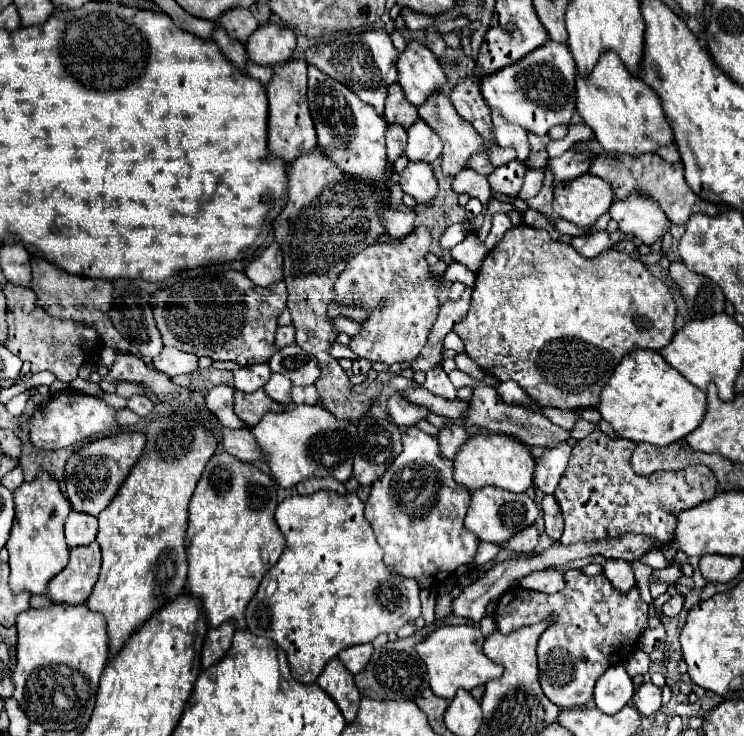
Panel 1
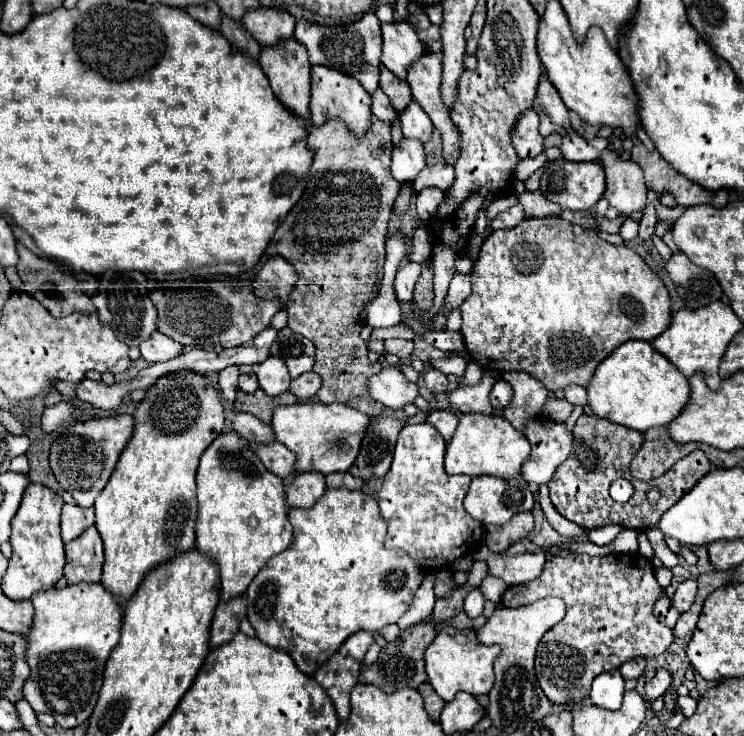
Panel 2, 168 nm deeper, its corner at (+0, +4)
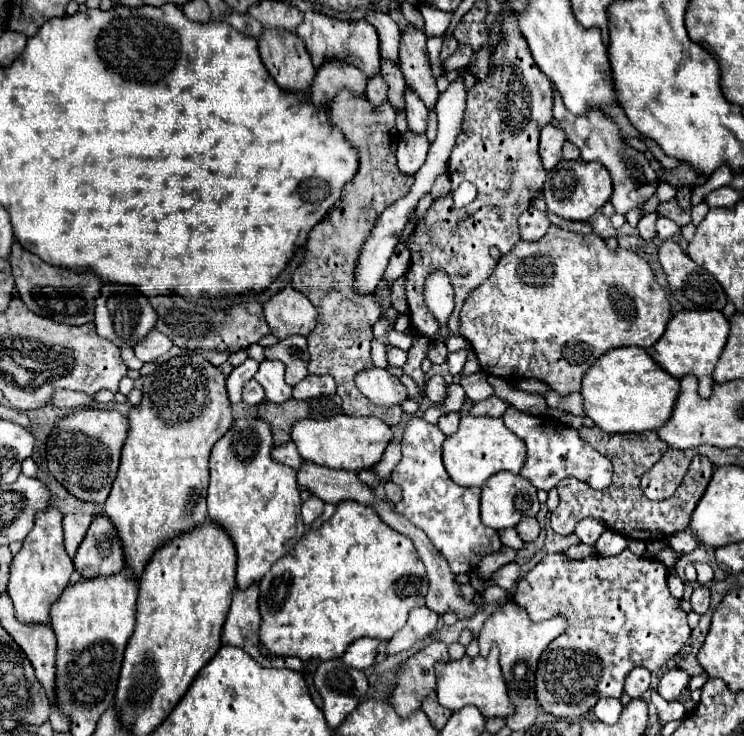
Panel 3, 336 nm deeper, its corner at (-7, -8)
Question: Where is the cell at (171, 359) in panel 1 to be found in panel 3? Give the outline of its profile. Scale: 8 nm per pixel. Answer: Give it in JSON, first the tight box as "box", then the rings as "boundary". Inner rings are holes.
{"box":[134,330,172,362],"boundary":[[[152,330],[148,334],[146,340],[142,340],[136,348],[134,354],[136,358],[140,358],[142,362],[156,362],[160,356],[164,356],[168,350],[172,348],[172,340],[168,340],[168,336],[160,334],[158,330]]]}

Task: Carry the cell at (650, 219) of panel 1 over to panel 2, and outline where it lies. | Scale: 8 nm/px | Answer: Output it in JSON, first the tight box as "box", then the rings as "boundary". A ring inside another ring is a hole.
{"box":[601,150,647,216],"boundary":[[[613,150],[601,152],[601,164],[607,174],[605,198],[609,200],[609,206],[627,216],[633,212],[643,212],[647,206],[647,186],[641,166],[637,162],[623,160]]]}

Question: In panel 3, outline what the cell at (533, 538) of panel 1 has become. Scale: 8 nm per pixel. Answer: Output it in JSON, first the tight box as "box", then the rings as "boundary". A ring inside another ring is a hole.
{"box":[516,518,540,542],"boundary":[[[524,518],[524,520],[516,526],[516,532],[518,532],[518,536],[520,536],[524,542],[536,540],[538,534],[540,534],[538,520],[536,520],[536,518]]]}

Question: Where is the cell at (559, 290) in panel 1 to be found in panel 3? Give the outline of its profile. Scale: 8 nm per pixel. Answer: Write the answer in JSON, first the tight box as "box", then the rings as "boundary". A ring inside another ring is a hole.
{"box":[460,226,670,396],"boundary":[[[550,226],[546,236],[536,240],[536,242],[524,242],[520,240],[512,252],[504,254],[494,272],[488,276],[488,280],[484,284],[480,284],[476,290],[470,292],[470,296],[466,298],[464,302],[464,308],[460,312],[460,336],[464,336],[472,350],[476,352],[478,360],[480,360],[480,368],[484,374],[488,376],[500,376],[500,378],[506,378],[506,380],[514,380],[514,376],[522,376],[522,378],[538,378],[542,382],[546,382],[552,390],[556,390],[558,394],[562,396],[568,396],[572,392],[580,392],[580,386],[582,386],[582,378],[584,374],[594,366],[594,362],[606,354],[608,350],[614,350],[614,348],[624,348],[624,346],[640,346],[640,348],[650,348],[654,346],[660,336],[664,334],[666,330],[666,324],[670,320],[670,304],[668,304],[668,298],[666,298],[666,292],[662,290],[662,286],[656,282],[656,276],[652,274],[650,266],[646,260],[642,260],[636,252],[632,250],[624,250],[624,248],[618,248],[618,250],[608,250],[608,246],[604,244],[604,240],[600,240],[600,236],[596,234],[590,234],[590,236],[580,236],[576,232],[570,232],[570,230],[564,230],[564,228],[558,228],[558,226]]]}

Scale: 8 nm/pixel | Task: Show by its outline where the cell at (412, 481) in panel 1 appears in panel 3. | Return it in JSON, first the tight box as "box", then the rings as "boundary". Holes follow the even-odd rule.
{"box":[390,416,502,574],"boundary":[[[414,416],[406,426],[402,440],[402,460],[394,468],[390,480],[402,488],[402,500],[394,510],[408,518],[416,528],[424,530],[436,550],[448,560],[454,574],[468,574],[486,556],[502,544],[498,532],[484,526],[480,518],[481,489],[458,486],[448,476],[442,464],[442,444],[446,436],[436,424]]]}

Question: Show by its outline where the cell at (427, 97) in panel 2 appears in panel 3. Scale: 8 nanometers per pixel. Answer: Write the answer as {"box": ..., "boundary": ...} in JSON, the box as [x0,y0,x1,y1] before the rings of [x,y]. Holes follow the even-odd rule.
{"box":[398,30,439,110],"boundary":[[[402,30],[399,58],[398,66],[408,86],[416,92],[429,110],[434,109],[439,92],[432,76],[432,66],[426,52],[426,36],[422,30]]]}

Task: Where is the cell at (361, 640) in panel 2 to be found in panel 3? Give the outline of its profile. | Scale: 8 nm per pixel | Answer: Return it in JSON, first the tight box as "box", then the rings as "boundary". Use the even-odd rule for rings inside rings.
{"box":[342,640,378,670],"boundary":[[[356,640],[356,644],[350,644],[348,646],[348,652],[344,652],[342,656],[342,662],[350,668],[356,668],[356,670],[366,670],[370,668],[374,662],[376,662],[376,652],[378,652],[378,640]]]}

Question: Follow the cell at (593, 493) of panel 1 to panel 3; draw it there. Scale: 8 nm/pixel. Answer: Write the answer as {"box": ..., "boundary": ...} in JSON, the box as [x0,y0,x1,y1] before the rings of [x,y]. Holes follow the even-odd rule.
{"box":[550,426,714,544],"boundary":[[[582,426],[578,432],[580,432],[580,438],[586,440],[594,450],[598,450],[600,454],[612,460],[614,478],[612,478],[612,484],[604,490],[588,488],[588,484],[580,484],[580,480],[572,480],[572,478],[562,480],[556,486],[560,494],[560,504],[550,518],[550,526],[556,534],[570,536],[574,534],[574,528],[578,522],[582,522],[584,518],[596,518],[596,520],[602,520],[606,528],[620,532],[630,540],[642,540],[648,544],[656,540],[666,540],[674,532],[684,530],[688,526],[688,518],[694,512],[698,500],[702,498],[714,472],[714,466],[706,456],[694,456],[692,466],[688,468],[674,496],[662,502],[654,502],[654,500],[648,500],[644,492],[640,492],[640,476],[652,464],[656,464],[656,460],[666,452],[666,444],[660,440],[656,432],[648,432],[648,436],[608,436],[600,432],[600,428],[596,426],[592,428]]]}

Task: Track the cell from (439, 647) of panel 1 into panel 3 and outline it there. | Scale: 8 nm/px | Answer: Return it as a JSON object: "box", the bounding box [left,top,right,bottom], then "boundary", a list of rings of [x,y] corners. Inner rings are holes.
{"box":[436,646,514,718],"boundary":[[[494,646],[488,654],[488,658],[484,656],[464,656],[460,660],[448,660],[448,662],[438,662],[436,664],[436,678],[438,678],[438,702],[452,710],[458,712],[462,706],[472,704],[476,706],[486,718],[494,718],[494,716],[508,716],[514,712],[510,700],[508,700],[508,692],[506,692],[506,684],[500,672],[500,664],[498,664],[498,648]]]}

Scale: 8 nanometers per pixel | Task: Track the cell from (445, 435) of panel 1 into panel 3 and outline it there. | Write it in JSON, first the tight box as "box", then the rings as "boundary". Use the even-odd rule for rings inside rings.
{"box":[438,412,460,436],"boundary":[[[450,412],[450,414],[444,414],[438,418],[438,428],[446,434],[446,436],[452,436],[452,432],[458,430],[458,420],[460,416],[456,412]]]}

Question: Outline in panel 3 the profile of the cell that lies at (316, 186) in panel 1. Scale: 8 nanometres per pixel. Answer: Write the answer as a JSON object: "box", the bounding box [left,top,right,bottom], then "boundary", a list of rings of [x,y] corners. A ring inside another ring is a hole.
{"box":[292,92,412,426],"boundary":[[[340,92],[328,108],[328,120],[338,128],[352,148],[358,152],[360,166],[354,178],[344,186],[340,202],[326,212],[316,224],[304,244],[304,260],[292,274],[292,284],[300,290],[318,310],[318,324],[308,334],[310,348],[310,374],[328,374],[336,380],[336,394],[342,398],[342,410],[348,416],[376,416],[388,426],[400,422],[400,408],[376,408],[358,390],[356,374],[374,368],[370,358],[372,326],[382,316],[382,298],[374,292],[360,294],[354,288],[354,272],[362,244],[372,234],[380,214],[400,200],[412,186],[412,176],[400,176],[396,168],[398,132],[394,126],[396,112],[384,104],[380,112],[368,106],[368,100],[352,100],[348,92]]]}

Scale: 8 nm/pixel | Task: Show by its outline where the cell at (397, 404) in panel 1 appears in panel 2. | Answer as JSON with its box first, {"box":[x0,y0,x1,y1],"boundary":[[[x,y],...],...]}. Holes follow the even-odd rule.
{"box":[367,368,419,410],"boundary":[[[381,368],[381,372],[373,374],[367,382],[369,394],[373,400],[385,404],[391,410],[399,410],[405,404],[411,404],[419,392],[413,382],[409,382],[399,368]]]}

